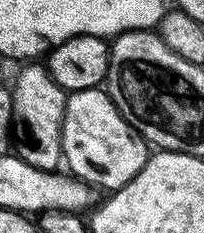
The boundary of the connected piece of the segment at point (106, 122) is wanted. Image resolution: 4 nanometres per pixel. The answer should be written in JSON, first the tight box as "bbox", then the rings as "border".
{"bbox":[63,89,149,192],"border":[[[106,89],[73,90],[67,95],[63,117],[63,157],[74,177],[100,191],[114,192],[145,168],[149,143],[121,116]]]}

